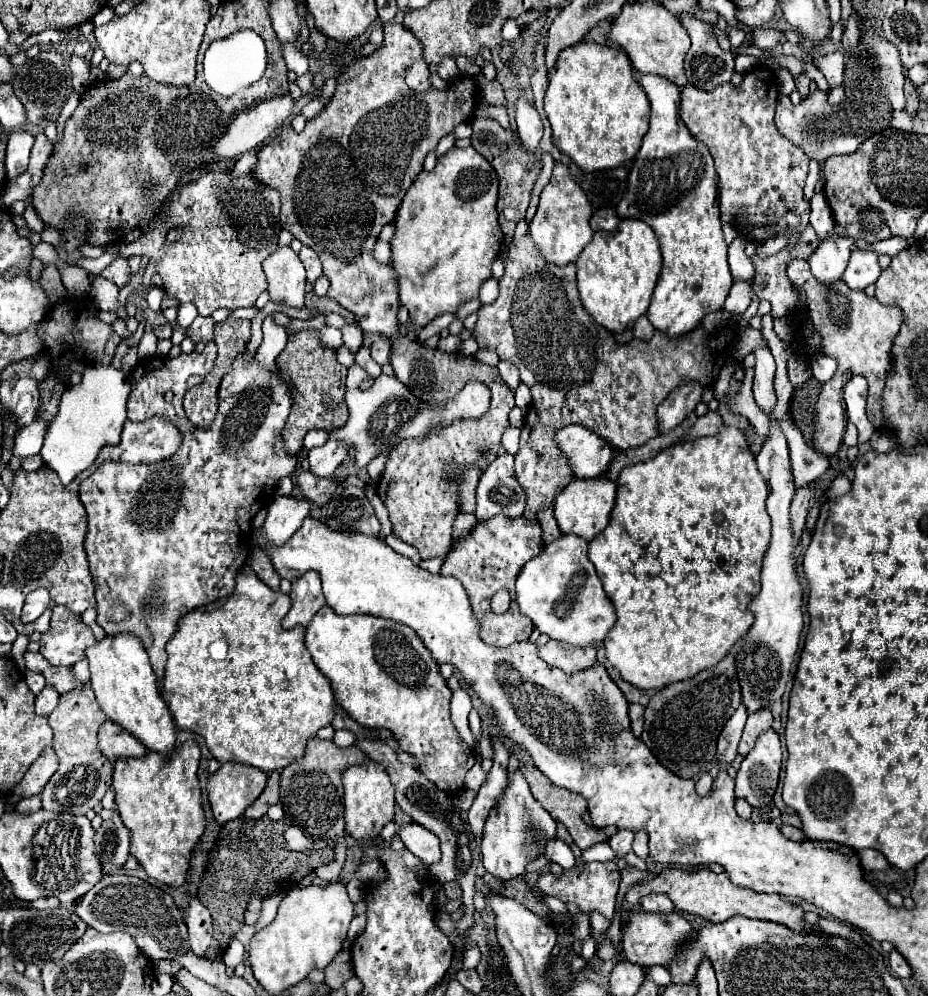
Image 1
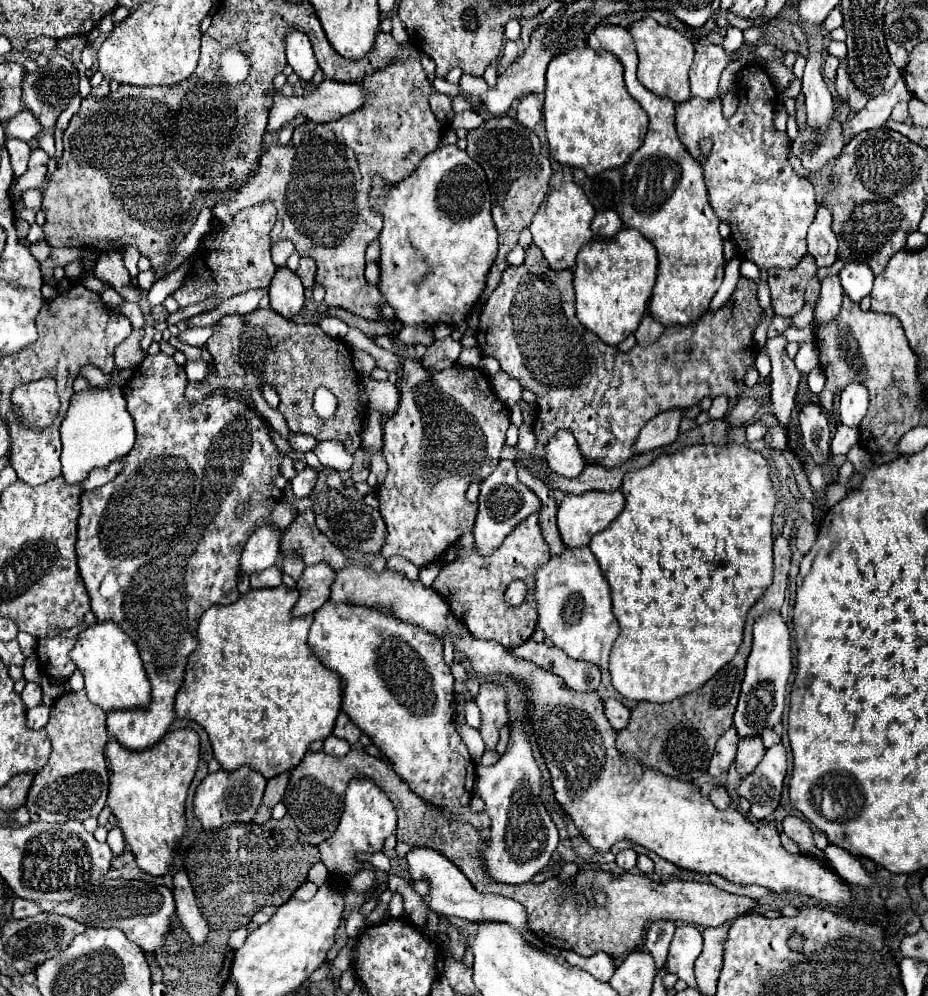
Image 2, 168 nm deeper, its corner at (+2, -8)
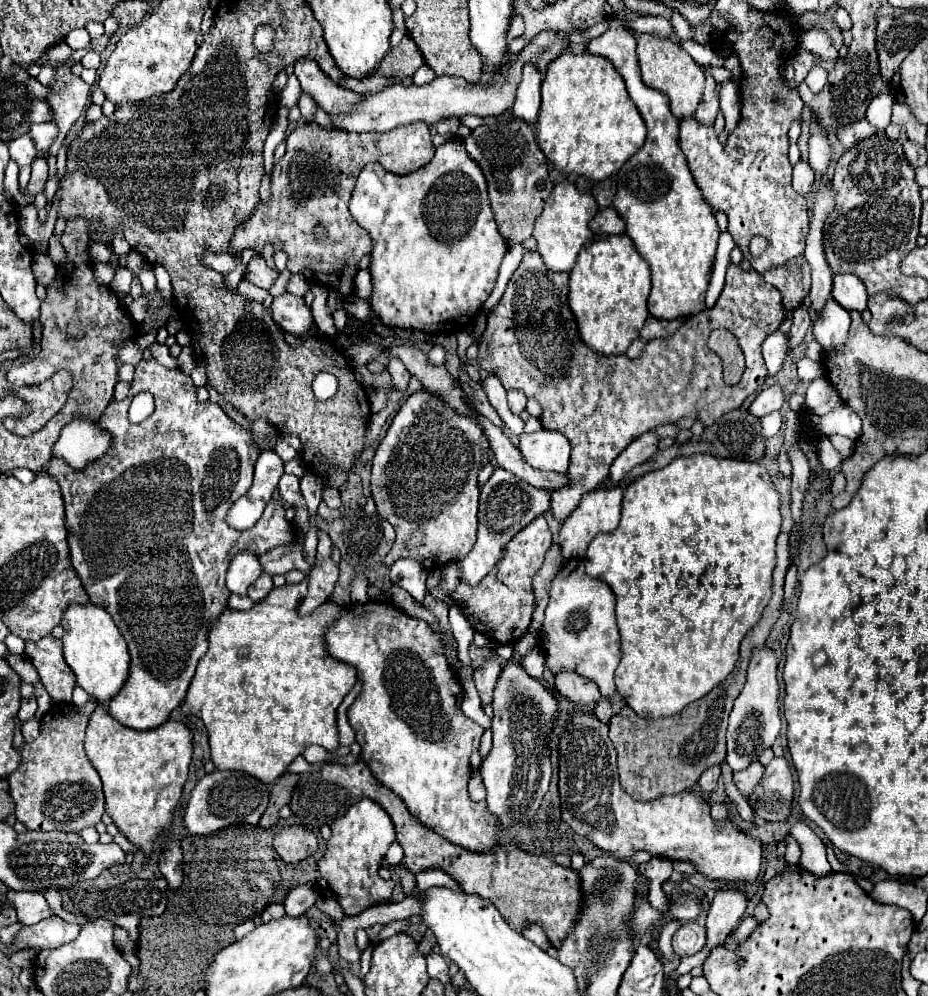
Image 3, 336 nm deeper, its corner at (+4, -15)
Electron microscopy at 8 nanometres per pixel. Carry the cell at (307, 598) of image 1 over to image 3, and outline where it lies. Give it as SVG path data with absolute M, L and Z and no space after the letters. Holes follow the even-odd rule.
M318 530L316 566L308 578L308 594L298 608L302 616L312 614L320 604L324 604L332 596L332 590L338 580L338 564L332 560L330 552L332 552L330 536L324 530Z

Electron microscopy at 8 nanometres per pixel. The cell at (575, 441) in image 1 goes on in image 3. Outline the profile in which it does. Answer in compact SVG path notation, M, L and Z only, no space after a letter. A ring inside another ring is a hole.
M540 430L534 434L520 434L518 450L522 458L536 470L566 472L570 460L570 442L560 432Z

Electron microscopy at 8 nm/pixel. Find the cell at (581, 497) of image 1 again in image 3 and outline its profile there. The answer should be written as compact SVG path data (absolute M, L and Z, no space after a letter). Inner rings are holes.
M596 488L582 496L578 508L564 520L560 528L560 548L564 558L582 558L586 554L588 544L600 532L612 532L620 524L620 506L622 506L622 488Z

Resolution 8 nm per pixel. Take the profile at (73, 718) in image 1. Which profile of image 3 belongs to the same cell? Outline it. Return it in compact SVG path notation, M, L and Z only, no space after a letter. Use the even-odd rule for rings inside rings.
M96 700L82 710L72 704L54 704L42 718L40 736L22 746L22 762L8 776L10 796L16 802L16 818L30 830L80 832L96 826L104 814L104 792L96 768L84 750L84 732Z

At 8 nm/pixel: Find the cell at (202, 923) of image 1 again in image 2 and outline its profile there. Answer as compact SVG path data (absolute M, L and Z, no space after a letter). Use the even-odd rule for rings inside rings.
M178 871L174 875L174 901L176 901L176 915L184 931L190 935L194 945L204 945L208 937L208 919L200 913L196 905L196 897L192 891L192 885L188 881L188 875L184 871Z

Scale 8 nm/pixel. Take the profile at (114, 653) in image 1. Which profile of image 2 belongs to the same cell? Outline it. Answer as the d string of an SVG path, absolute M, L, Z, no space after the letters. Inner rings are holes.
M106 621L88 627L84 633L78 635L78 643L72 649L70 657L84 675L88 701L92 705L98 705L106 713L124 709L146 709L150 705L150 681L146 677L138 649L116 623Z

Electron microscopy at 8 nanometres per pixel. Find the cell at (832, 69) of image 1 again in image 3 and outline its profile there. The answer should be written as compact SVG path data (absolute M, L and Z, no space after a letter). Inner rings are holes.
M812 28L808 32L802 32L800 48L818 54L822 60L836 60L838 58L838 50L832 46L830 34L822 28Z

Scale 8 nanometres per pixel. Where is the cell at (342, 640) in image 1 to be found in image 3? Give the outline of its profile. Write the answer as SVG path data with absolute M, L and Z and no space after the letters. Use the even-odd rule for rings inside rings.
M370 600L354 608L344 608L340 618L326 632L326 646L334 658L352 664L362 678L362 690L350 704L347 715L356 732L356 742L362 748L360 758L370 766L374 778L396 792L414 818L448 842L470 852L492 850L502 834L498 820L488 812L486 802L472 802L468 798L470 754L476 742L480 742L484 728L466 718L460 710L462 686L444 658L440 636L434 634L424 620L404 614L392 602Z

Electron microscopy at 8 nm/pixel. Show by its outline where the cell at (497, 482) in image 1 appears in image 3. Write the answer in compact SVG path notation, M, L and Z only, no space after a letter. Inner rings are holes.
M496 468L494 474L488 478L488 482L480 488L480 512L478 512L478 540L474 548L468 552L466 558L458 562L460 580L476 586L498 562L502 548L536 516L544 514L550 508L550 492L536 488L532 484L526 484L518 480L512 472L506 472L502 468Z

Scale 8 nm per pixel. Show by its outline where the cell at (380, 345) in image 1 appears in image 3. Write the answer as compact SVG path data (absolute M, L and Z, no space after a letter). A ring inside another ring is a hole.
M390 358L388 362L388 372L392 374L392 380L394 380L394 386L398 390L406 390L408 388L408 380L410 380L410 372L400 364L400 360L394 360Z

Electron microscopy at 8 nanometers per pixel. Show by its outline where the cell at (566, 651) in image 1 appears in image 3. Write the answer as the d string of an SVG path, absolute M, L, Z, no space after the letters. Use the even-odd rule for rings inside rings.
M560 672L556 674L556 690L566 696L574 706L592 706L602 696L598 686L592 680L586 680L584 676L578 676L576 672Z

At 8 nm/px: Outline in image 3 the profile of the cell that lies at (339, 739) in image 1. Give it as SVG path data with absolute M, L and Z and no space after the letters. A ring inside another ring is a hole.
M308 746L302 756L310 762L310 764L318 764L318 762L326 762L328 758L332 758L332 754L328 750L324 750L322 746Z

